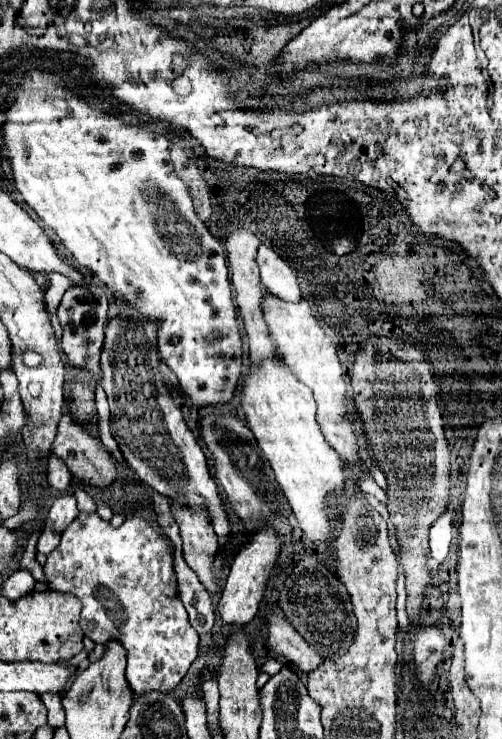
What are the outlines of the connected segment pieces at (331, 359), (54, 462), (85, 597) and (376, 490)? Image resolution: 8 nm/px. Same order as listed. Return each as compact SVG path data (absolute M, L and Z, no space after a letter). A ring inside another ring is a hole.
M265 296L261 308L263 308L269 334L277 344L277 352L281 354L285 364L293 368L293 374L313 390L313 397L317 402L317 420L325 440L337 450L341 458L357 464L361 458L357 430L345 420L345 414L349 412L345 376L343 376L335 346L327 340L325 332L321 330L321 326L311 314L311 302L307 298L301 298L297 302L285 302L285 300L279 300L277 296Z
M55 454L49 456L47 466L49 466L47 482L51 484L51 488L57 490L57 492L65 492L69 488L69 484L71 484L71 472L69 472L69 468Z
M79 512L79 516L65 528L63 536L61 536L61 542L59 546L47 556L47 562L43 566L43 572L45 572L45 578L47 578L47 586L49 590L57 590L57 592L67 592L67 594L73 594L77 596L81 602L83 602L83 610L81 610L81 630L85 636L89 636L91 640L99 642L99 644L105 644L109 640L121 640L123 646L127 648L127 680L129 680L129 686L135 694L141 694L141 692L147 692L147 690L163 690L163 692L169 692L173 690L181 680L183 676L187 674L189 666L193 664L193 660L197 658L197 646L199 646L199 636L195 632L195 628L189 624L187 620L187 612L179 600L179 594L177 594L177 580L175 580L175 574L173 574L173 550L171 550L171 544L169 540L165 540L165 536L143 516L129 516L121 528L111 528L111 524L107 520L103 520L97 512Z
M365 474L361 476L358 480L358 485L362 491L373 495L383 505L387 506L387 496L385 495L385 492L376 484L370 475Z

